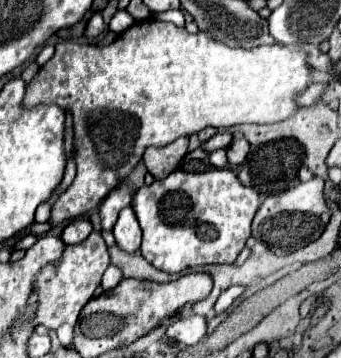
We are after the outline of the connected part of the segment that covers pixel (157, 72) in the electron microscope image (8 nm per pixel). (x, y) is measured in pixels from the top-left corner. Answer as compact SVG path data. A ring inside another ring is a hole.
M144 20L142 24L136 22L132 28L128 28L124 34L118 36L118 40L114 40L108 46L92 46L92 44L74 44L74 42L60 42L56 44L56 52L52 56L52 60L40 68L40 72L34 76L34 80L26 86L26 96L24 96L24 106L34 106L34 104L58 104L60 108L68 108L74 116L74 138L76 138L76 146L78 146L78 154L76 154L76 178L74 182L54 200L52 204L52 212L50 212L50 224L58 226L58 224L66 224L74 218L80 218L84 214L88 214L92 208L96 208L104 196L108 196L108 192L112 192L114 188L118 188L122 184L122 180L134 170L136 164L140 162L144 150L148 146L166 146L170 142L174 142L180 136L190 136L196 134L208 126L212 128L230 128L236 124L272 124L272 122L280 122L290 118L290 114L294 114L294 110L298 110L298 96L312 84L312 66L308 64L308 54L300 48L300 46L282 46L282 44L272 44L272 46L258 46L258 48L228 48L222 42L212 40L210 36L206 36L204 32L198 34L188 34L184 28L178 28L170 22L158 22L158 20Z

